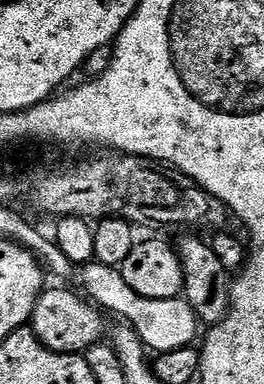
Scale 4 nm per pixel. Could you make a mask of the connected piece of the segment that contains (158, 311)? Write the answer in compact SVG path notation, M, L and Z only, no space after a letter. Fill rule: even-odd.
M90 262L84 265L80 272L81 284L85 287L84 295L98 309L121 316L117 318L133 327L135 334L139 334L150 353L160 354L167 350L179 350L194 343L199 321L184 298L143 298L143 294L135 294L135 290L131 290L131 286L123 282L120 267L112 268L106 264Z

